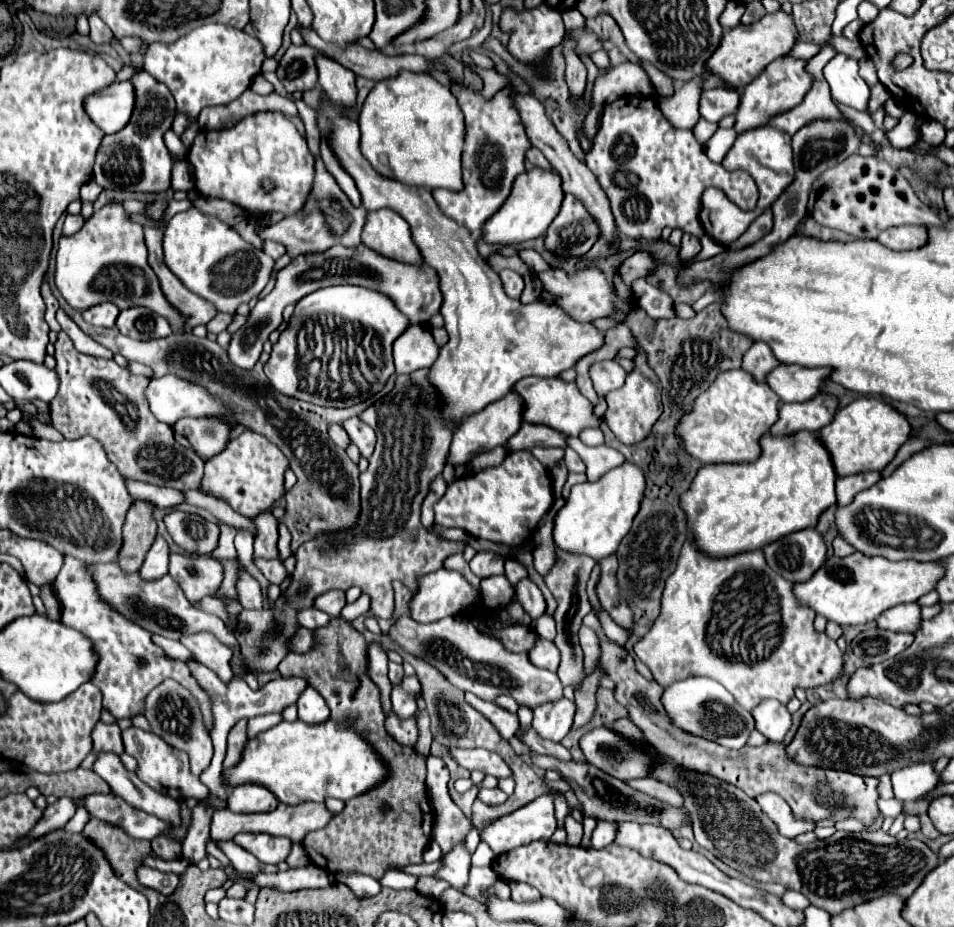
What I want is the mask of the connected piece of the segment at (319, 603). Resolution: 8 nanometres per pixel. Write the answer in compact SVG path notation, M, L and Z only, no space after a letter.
M344 590L324 592L324 594L320 594L320 598L316 598L316 602L312 606L326 612L326 614L330 614L332 618L336 618L336 616L340 616L340 610L346 606Z

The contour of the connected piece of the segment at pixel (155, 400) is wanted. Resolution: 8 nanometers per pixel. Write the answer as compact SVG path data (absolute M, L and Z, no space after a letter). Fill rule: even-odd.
M162 376L162 378L152 378L150 384L148 384L148 390L144 392L146 394L146 402L148 402L148 408L152 410L152 414L164 422L164 424L174 424L178 418L188 418L188 416L220 416L220 418L226 418L230 420L232 424L236 424L236 420L232 420L232 416L220 406L220 400L214 398L212 394L208 394L206 388L202 386L196 386L194 382L188 382L188 380L182 380L178 376Z

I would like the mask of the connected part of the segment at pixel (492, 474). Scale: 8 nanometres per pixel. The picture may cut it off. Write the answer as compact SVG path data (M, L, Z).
M512 452L502 464L484 468L472 476L454 480L446 494L436 502L436 524L462 528L474 538L500 542L508 546L528 546L536 534L538 522L554 502L550 472L530 454Z

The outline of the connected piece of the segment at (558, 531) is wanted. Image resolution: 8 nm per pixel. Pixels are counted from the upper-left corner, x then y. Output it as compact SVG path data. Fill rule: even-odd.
M624 462L606 472L596 482L584 482L572 488L570 498L554 518L554 542L566 552L588 554L596 562L616 552L620 540L630 532L632 520L640 510L644 498L646 478L640 466Z

